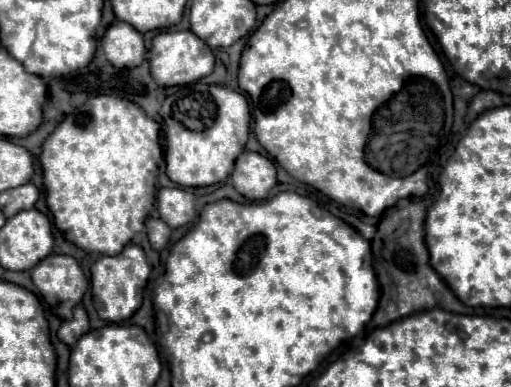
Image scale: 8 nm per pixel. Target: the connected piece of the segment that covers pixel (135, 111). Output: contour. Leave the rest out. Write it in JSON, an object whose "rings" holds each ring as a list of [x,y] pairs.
{"rings":[[[116,95],[86,101],[42,145],[40,163],[54,225],[88,253],[120,253],[154,207],[160,159],[160,125],[136,103]]]}

